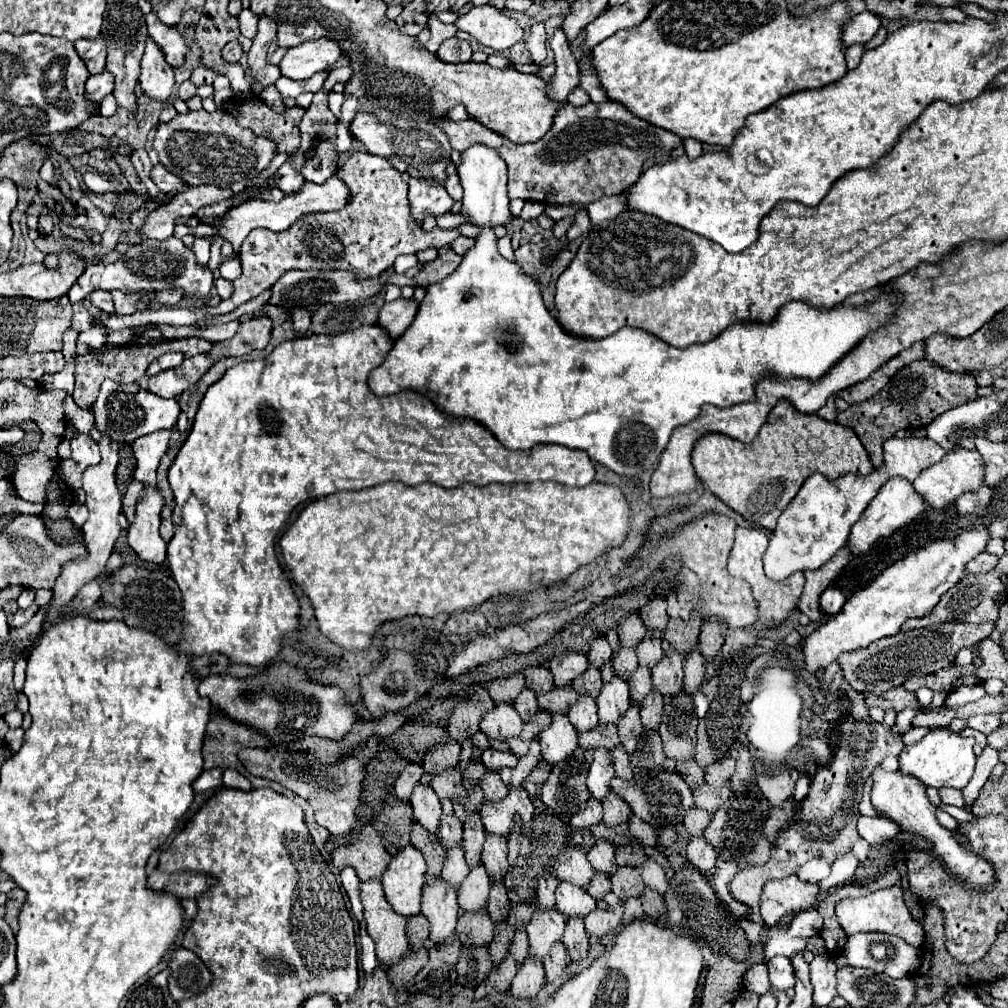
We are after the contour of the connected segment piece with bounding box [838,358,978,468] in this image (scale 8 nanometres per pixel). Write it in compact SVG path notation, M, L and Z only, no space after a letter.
M924 358L918 362L912 362L898 370L892 380L872 398L848 406L844 412L838 412L838 422L844 426L852 426L858 434L862 446L870 454L872 464L878 468L882 464L882 444L892 438L900 428L914 430L928 426L936 416L942 412L960 406L964 402L970 402L976 398L976 378L972 374L960 374L960 372L948 372L934 364L932 360Z

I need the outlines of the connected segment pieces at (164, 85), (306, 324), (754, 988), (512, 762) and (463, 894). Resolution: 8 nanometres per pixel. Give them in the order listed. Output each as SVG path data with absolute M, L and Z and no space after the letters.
M148 36L146 52L140 62L140 88L154 100L168 100L174 92L174 72L162 48Z
M294 308L294 310L292 310L292 322L294 322L296 332L306 334L308 328L310 328L310 322L312 322L310 310L308 310L308 308Z
M752 964L750 970L744 974L744 987L747 991L757 993L759 996L770 990L768 970L764 964Z
M486 748L482 752L482 762L486 768L492 768L492 770L500 770L504 766L516 766L518 764L518 758L510 752L510 750L494 750L494 748Z
M476 864L464 882L458 888L458 904L466 912L474 912L480 908L486 908L488 902L488 888L490 888L490 876L484 868L484 864Z

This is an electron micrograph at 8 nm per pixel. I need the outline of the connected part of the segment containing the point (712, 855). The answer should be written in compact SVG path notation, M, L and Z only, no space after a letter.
M692 836L690 842L688 842L688 848L686 848L686 854L688 854L688 860L700 870L700 872L710 872L716 864L716 848L702 836Z

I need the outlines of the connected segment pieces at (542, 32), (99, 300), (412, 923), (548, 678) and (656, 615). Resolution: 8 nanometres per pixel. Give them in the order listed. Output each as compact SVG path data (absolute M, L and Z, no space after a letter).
M544 22L532 24L530 34L526 38L526 48L528 48L534 64L544 62L544 58L546 58L546 28L544 28Z
M96 290L96 292L90 294L90 302L92 302L96 308L100 308L100 310L104 310L104 312L108 312L108 314L114 314L114 304L112 304L110 292Z
M416 914L416 916L408 916L408 928L406 928L406 934L408 934L408 942L412 948L420 948L426 944L428 940L428 920L422 916L422 914Z
M546 664L526 668L526 670L524 670L524 676L526 676L526 686L532 688L536 694L548 692L548 690L554 686L552 672L550 672L550 668L548 668Z
M656 596L656 598L648 600L648 604L640 608L640 616L642 616L642 620L644 620L646 626L664 630L666 628L666 622L668 622L666 600L662 596Z

